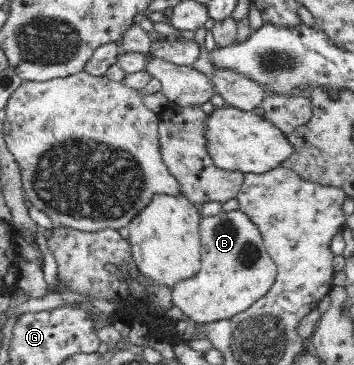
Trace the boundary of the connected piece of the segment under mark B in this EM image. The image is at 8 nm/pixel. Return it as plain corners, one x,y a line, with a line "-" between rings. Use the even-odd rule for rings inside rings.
238,209
200,219
201,269
193,279
181,281
172,291
172,305
196,324
231,319
247,311
269,293
277,279
277,264
265,250
257,226

